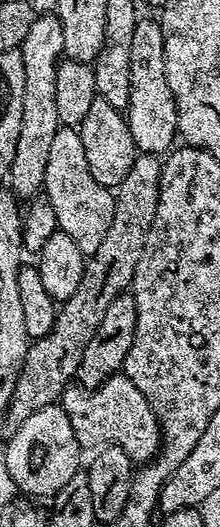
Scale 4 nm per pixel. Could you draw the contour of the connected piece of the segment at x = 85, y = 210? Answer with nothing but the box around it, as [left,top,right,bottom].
[42,126,116,254]

